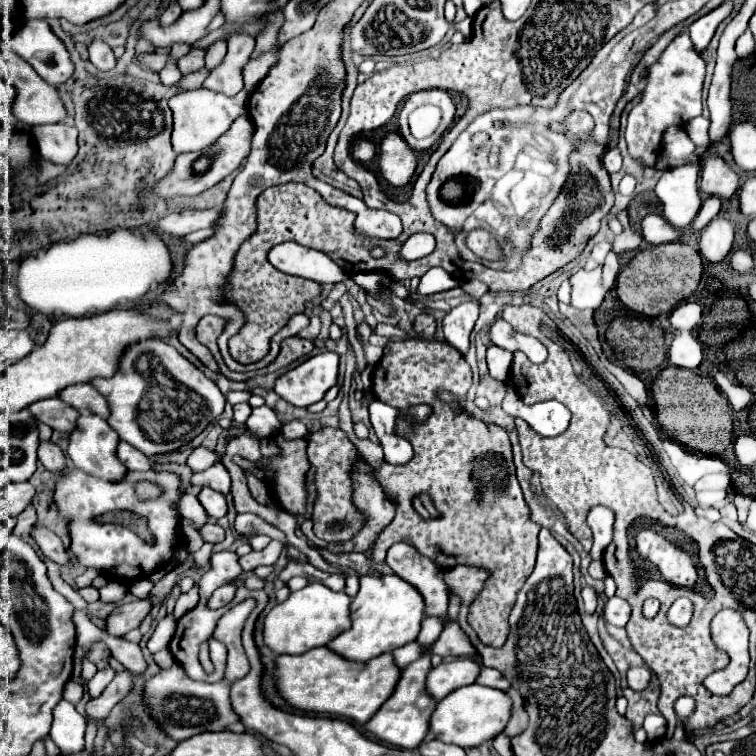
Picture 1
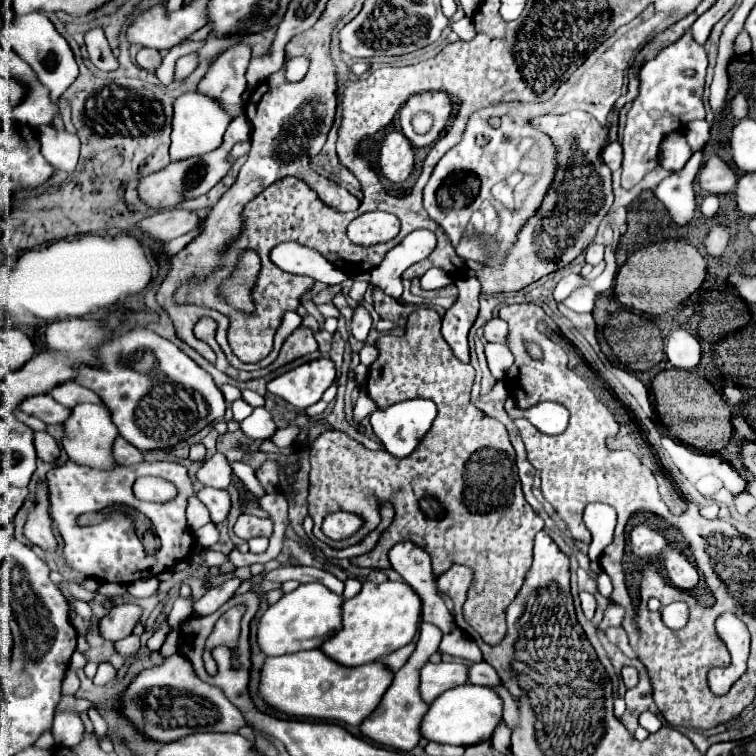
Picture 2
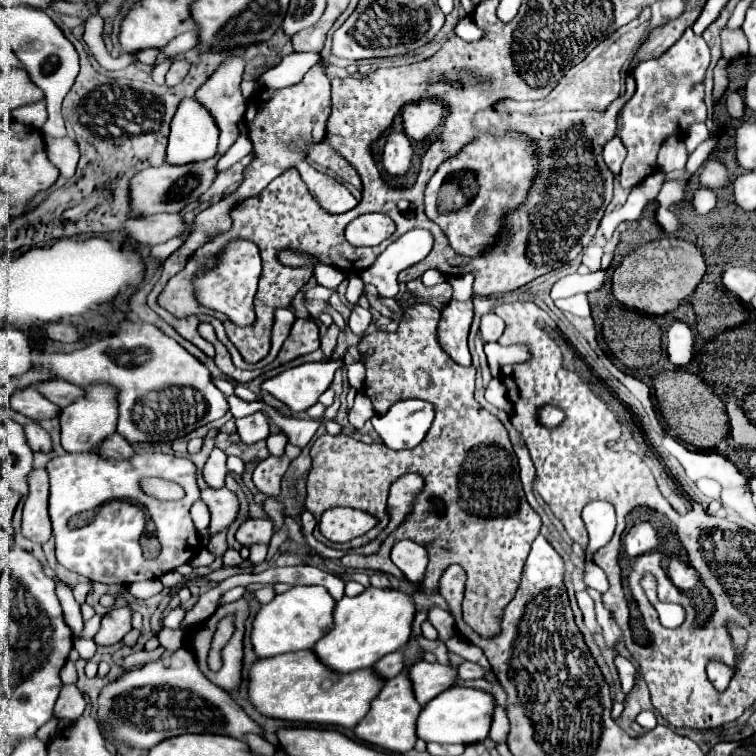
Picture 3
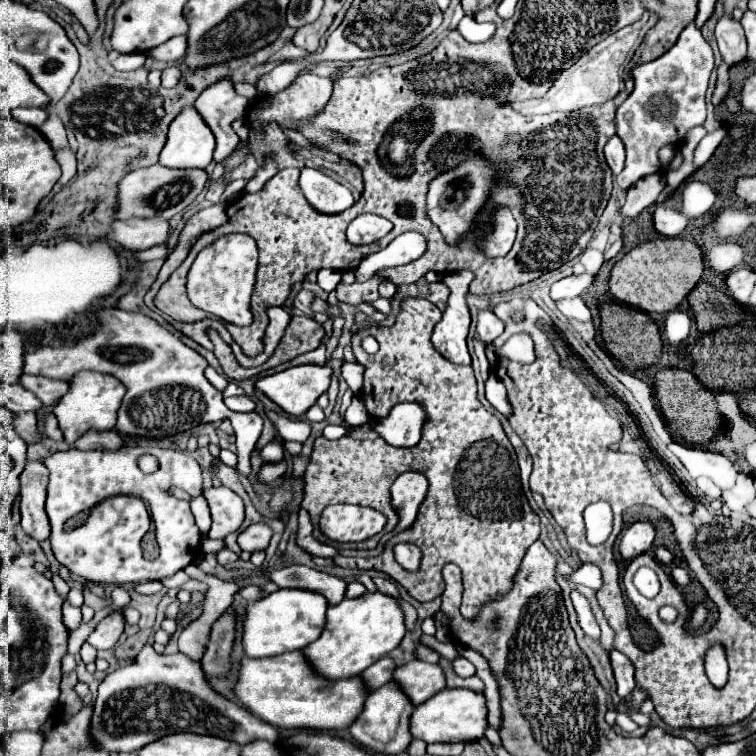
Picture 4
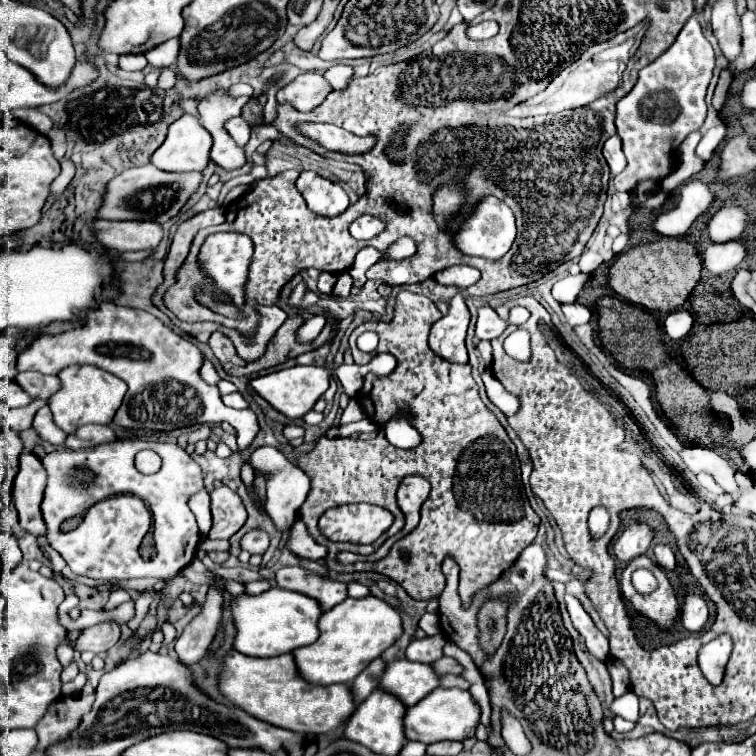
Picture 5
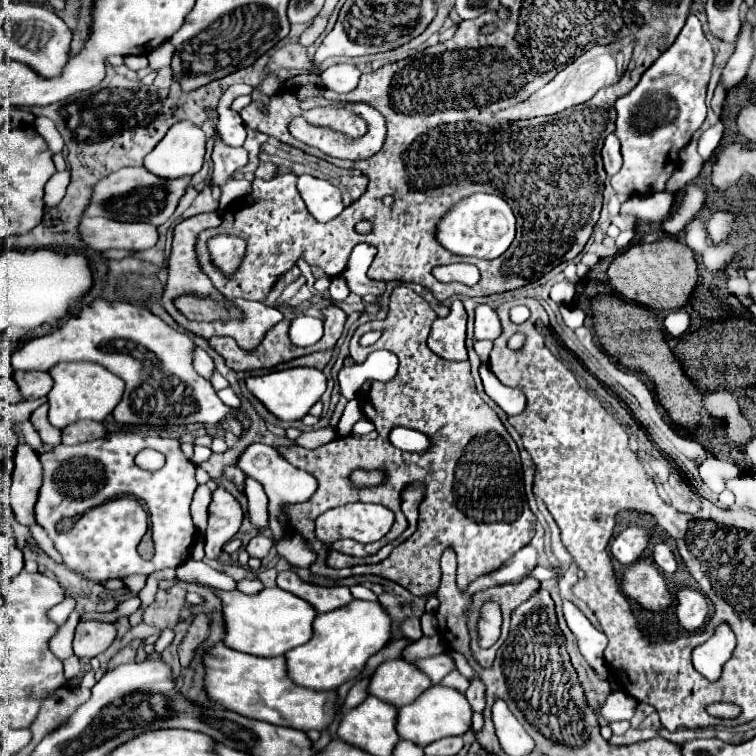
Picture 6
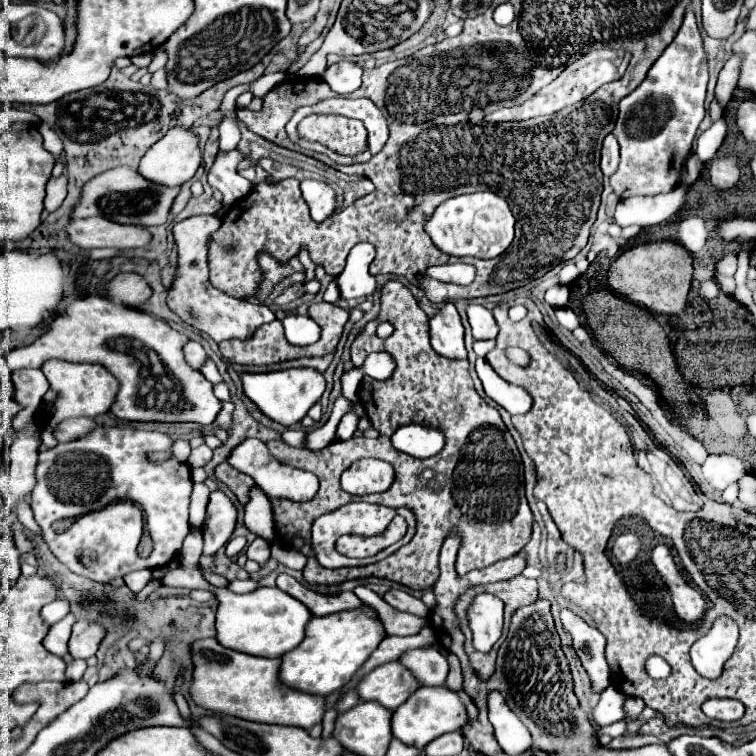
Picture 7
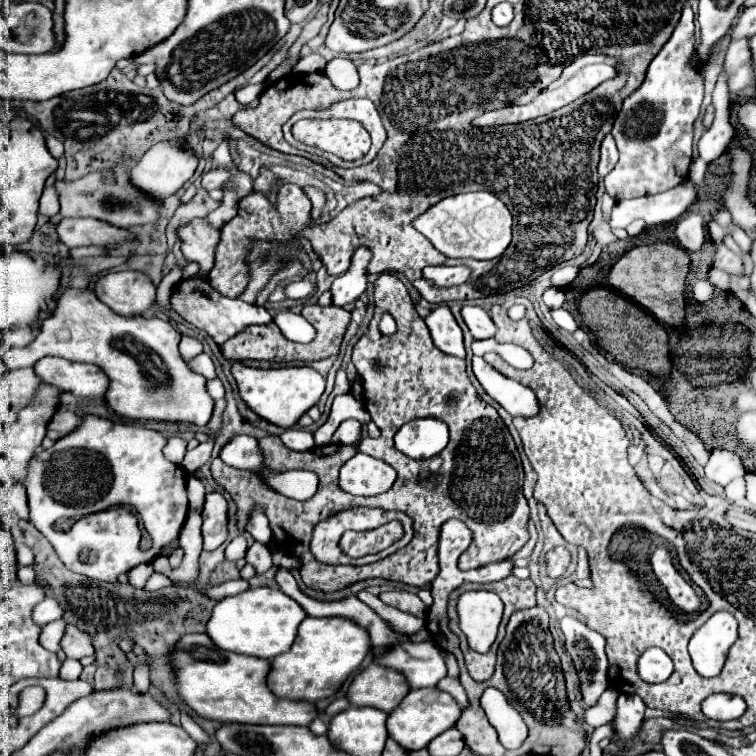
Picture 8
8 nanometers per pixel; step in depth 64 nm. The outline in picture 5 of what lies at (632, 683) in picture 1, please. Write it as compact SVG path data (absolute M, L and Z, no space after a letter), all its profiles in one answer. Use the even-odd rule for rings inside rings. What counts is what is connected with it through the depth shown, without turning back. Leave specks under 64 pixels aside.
M608 661L608 671L612 680L612 692L615 697L622 696L629 691L629 672L627 668L616 662Z

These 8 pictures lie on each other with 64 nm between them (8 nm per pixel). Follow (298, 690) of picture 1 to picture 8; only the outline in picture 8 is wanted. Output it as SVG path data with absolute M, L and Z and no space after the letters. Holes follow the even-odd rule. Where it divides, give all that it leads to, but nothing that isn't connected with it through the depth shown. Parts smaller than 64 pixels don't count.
M184 634L168 654L180 700L198 716L220 724L294 724L306 726L318 716L316 706L276 698L266 686L268 660L224 652L206 634Z

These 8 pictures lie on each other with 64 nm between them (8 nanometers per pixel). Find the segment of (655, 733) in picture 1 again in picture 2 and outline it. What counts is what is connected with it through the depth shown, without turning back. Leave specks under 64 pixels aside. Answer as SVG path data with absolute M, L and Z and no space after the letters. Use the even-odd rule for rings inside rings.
M645 711L640 714L639 725L646 729L650 734L657 732L662 727L662 723L657 715L650 711Z

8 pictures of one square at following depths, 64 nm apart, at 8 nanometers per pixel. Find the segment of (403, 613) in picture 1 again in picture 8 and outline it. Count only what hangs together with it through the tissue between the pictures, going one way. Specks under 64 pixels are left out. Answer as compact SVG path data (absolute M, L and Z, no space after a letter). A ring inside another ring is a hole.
M306 616L292 648L270 660L270 672L266 678L268 688L278 698L316 704L318 700L334 696L342 688L348 676L360 668L368 650L370 638L358 624L342 618Z

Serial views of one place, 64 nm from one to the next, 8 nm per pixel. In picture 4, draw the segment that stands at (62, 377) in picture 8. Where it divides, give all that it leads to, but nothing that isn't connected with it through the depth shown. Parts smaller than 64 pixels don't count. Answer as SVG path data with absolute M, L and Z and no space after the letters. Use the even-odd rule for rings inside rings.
M92 370L76 372L68 380L68 384L70 384L70 390L52 408L54 416L58 418L60 430L64 432L66 444L72 444L74 440L78 440L86 430L112 430L116 424L116 412L126 392L124 384L120 384L120 380L116 380L114 376L92 372Z

